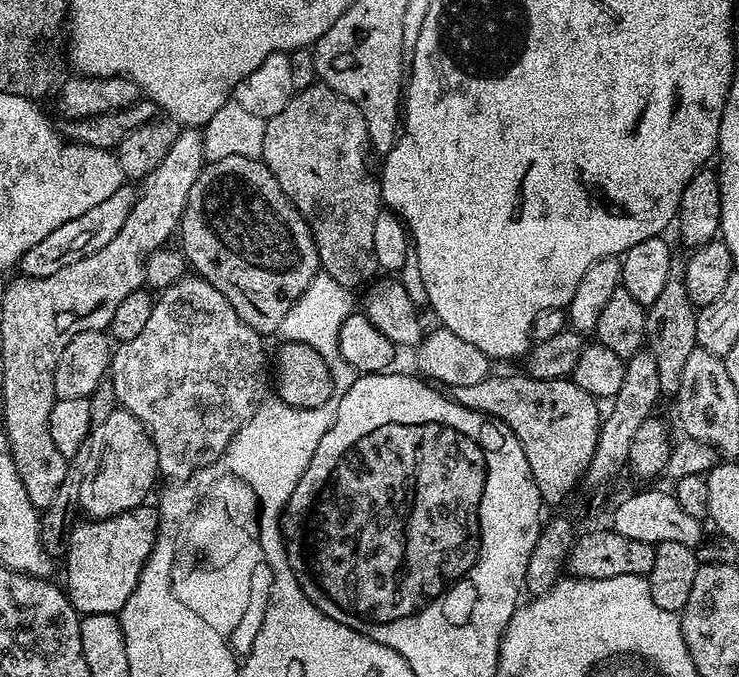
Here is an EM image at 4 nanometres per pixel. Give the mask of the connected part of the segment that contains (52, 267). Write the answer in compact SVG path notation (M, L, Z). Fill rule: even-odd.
M121 186L118 190L114 190L114 194L110 194L110 198L98 202L98 206L86 210L86 214L78 214L78 218L70 218L70 222L62 222L62 226L58 226L58 230L46 234L46 238L42 238L42 242L38 242L38 246L30 246L30 250L26 250L26 254L20 259L19 271L22 270L21 273L24 276L58 274L58 270L70 266L70 262L90 258L90 254L102 250L102 246L106 246L106 242L113 240L114 234L118 234L118 230L122 230L130 210L136 205L137 189L128 187L132 186Z

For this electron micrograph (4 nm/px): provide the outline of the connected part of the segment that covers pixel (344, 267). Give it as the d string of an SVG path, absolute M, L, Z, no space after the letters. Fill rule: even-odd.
M323 82L311 84L306 90L296 92L278 114L267 117L264 165L278 178L278 186L308 223L323 275L334 278L338 286L352 290L359 284L367 285L377 275L374 258L374 221L382 211L379 179L368 169L370 145L366 118L342 94Z

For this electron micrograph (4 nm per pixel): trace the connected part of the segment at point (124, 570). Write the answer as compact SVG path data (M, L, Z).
M155 507L132 508L117 516L84 518L81 524L73 523L66 536L68 548L69 602L76 611L90 614L118 614L126 606L145 562L150 558L160 528L160 515Z

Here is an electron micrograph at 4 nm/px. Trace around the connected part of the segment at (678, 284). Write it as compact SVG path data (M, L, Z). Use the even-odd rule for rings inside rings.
M673 258L670 262L670 274L666 278L666 286L662 286L662 294L647 305L646 311L646 348L660 363L660 391L674 394L680 389L680 371L686 366L686 358L698 347L696 343L697 309L686 294L684 281L685 261Z

